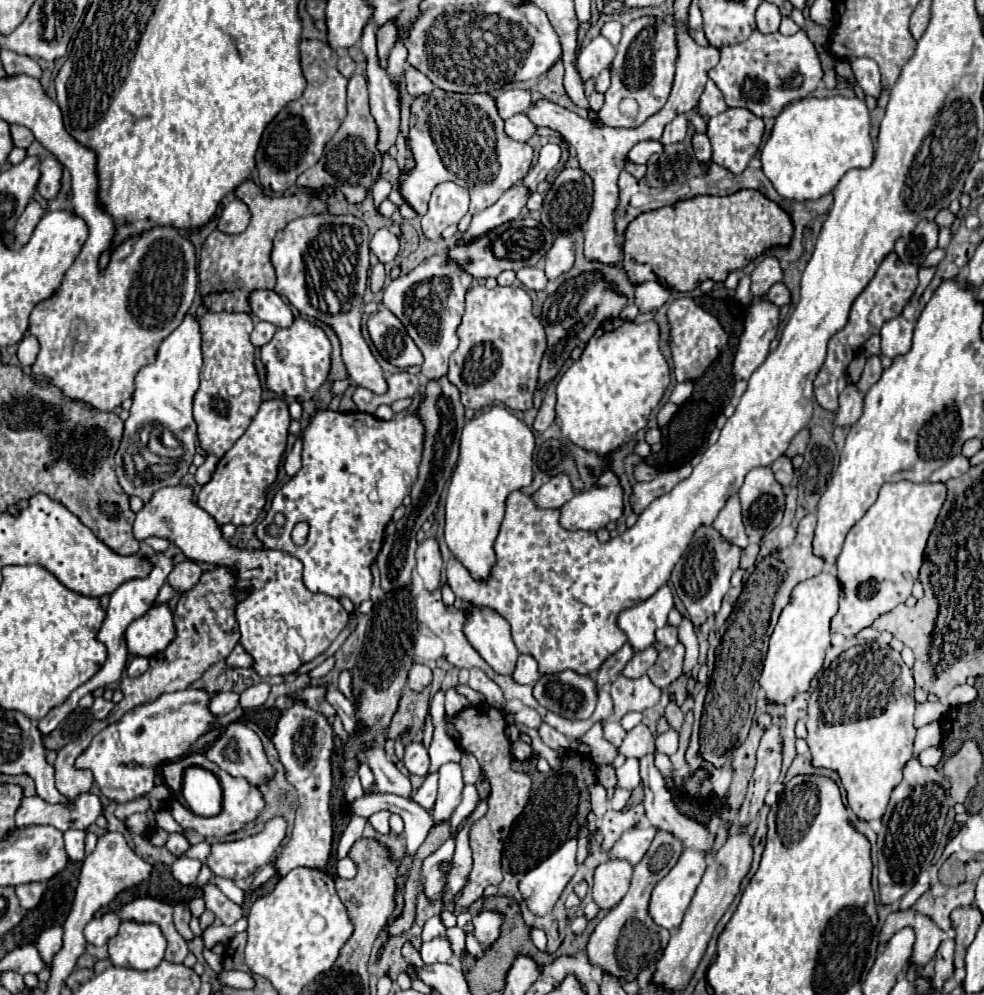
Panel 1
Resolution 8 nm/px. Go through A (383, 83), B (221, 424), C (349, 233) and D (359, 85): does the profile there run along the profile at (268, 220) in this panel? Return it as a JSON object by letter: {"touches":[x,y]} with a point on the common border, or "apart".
{"A":"apart","B":{"touches":[230,311]},"C":{"touches":[275,235]},"D":{"touches":[308,190]}}

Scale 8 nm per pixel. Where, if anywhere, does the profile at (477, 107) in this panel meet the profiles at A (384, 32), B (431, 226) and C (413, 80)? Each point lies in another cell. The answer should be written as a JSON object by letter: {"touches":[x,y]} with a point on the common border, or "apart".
{"A":"apart","B":{"touches":[455,184]},"C":{"touches":[426,94]}}

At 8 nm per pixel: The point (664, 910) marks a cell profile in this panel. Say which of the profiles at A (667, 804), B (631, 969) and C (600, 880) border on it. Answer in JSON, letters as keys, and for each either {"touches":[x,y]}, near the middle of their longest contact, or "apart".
{"A":{"touches":[695,849]},"B":{"touches":[655,922]},"C":"apart"}

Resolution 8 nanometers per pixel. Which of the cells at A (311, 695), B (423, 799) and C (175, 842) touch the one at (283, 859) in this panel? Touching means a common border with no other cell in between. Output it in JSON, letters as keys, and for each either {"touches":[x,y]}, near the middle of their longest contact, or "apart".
{"A":{"touches":[311,708]},"B":"apart","C":"apart"}

